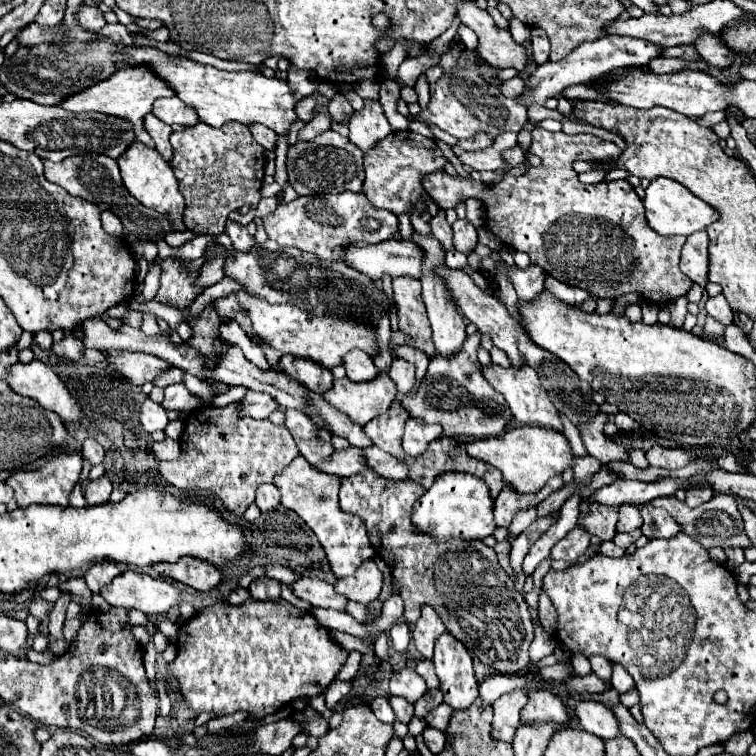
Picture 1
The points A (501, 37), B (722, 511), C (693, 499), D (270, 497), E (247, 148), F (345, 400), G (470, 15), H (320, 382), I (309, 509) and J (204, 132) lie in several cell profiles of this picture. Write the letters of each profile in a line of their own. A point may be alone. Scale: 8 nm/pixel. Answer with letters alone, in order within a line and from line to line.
A G
B
C
D
E J
F
H
I

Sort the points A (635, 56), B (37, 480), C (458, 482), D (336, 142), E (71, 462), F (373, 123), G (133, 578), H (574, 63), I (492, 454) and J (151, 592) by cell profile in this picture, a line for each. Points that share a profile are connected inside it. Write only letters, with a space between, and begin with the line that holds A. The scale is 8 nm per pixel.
A H
B E
C
D
F
G J
I

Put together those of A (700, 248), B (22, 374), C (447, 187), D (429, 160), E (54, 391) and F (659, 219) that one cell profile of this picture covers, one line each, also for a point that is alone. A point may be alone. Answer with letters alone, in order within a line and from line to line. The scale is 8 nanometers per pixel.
A
B E
C
D
F

